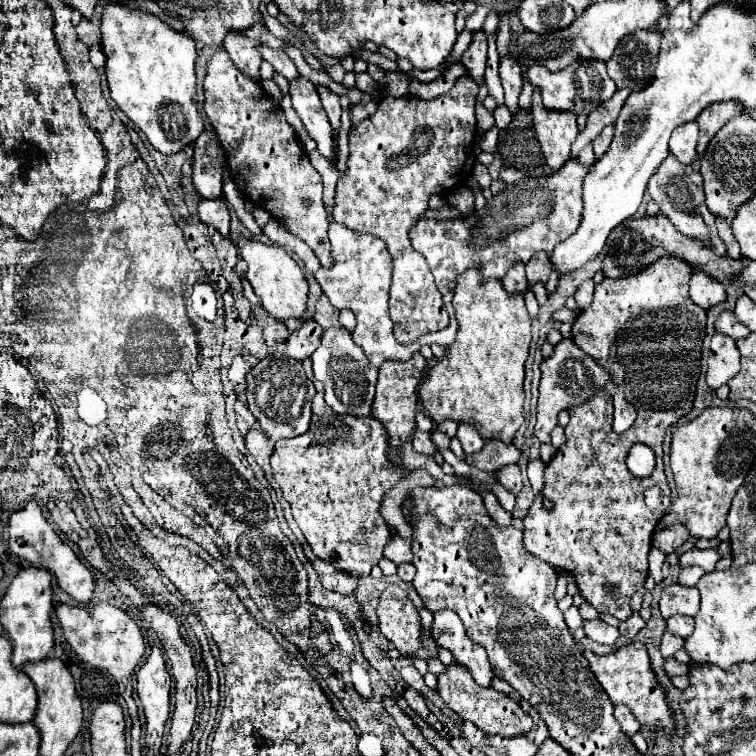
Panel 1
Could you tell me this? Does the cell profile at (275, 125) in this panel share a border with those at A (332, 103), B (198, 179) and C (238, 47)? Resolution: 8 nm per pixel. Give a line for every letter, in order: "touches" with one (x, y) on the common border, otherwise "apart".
A: apart
B: touches (220, 144)
C: touches (237, 66)

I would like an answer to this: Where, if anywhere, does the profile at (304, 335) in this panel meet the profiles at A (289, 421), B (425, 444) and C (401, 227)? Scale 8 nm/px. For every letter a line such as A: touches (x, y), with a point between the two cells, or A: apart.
A: touches (292, 358)
B: apart
C: apart

